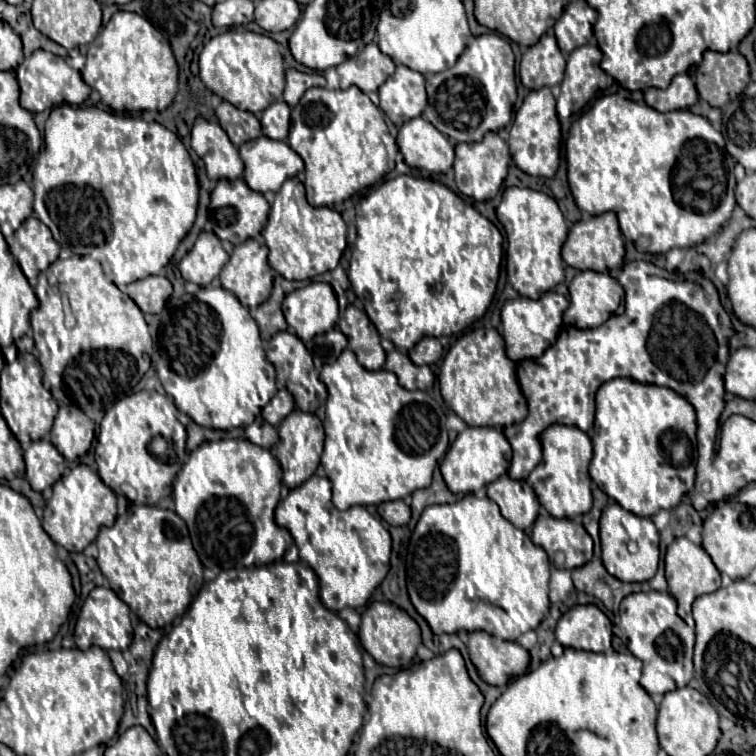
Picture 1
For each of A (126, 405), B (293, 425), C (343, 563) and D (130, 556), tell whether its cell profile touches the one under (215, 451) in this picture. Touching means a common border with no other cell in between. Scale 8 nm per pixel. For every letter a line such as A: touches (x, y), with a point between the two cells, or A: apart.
A: touches (176, 475)
B: touches (281, 474)
C: touches (276, 520)
D: touches (189, 536)

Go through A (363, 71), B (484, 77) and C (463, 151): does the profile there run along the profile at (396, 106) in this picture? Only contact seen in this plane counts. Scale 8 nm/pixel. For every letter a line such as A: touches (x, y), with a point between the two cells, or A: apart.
A: touches (388, 76)
B: touches (426, 95)
C: apart

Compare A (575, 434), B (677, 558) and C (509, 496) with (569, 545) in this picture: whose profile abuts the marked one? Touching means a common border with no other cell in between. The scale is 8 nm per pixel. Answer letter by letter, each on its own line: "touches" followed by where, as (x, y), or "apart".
A: touches (559, 517)
B: apart
C: touches (534, 521)

